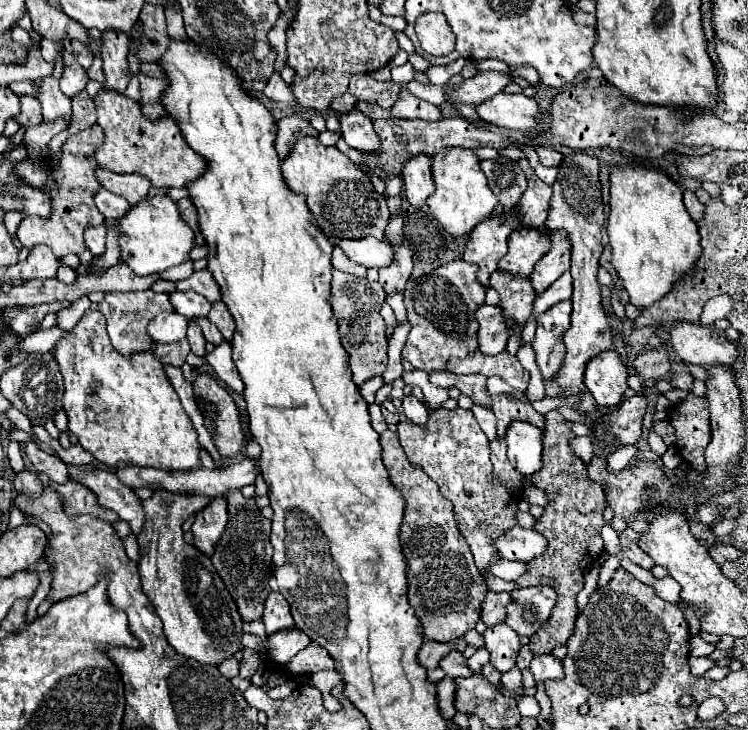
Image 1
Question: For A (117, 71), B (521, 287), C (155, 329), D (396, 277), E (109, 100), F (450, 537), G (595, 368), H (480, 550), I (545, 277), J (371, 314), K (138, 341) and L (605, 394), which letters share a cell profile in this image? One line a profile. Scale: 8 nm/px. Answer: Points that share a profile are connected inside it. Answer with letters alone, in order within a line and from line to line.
A
B
C
D
E
F
G L
H
I
J
K

